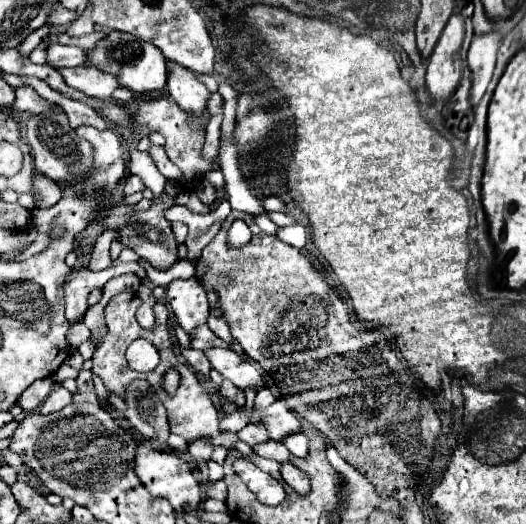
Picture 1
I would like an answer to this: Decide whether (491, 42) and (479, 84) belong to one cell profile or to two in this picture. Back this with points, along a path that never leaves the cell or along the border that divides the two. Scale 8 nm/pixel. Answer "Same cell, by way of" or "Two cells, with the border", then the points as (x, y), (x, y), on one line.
Same cell, by way of (483, 74)

